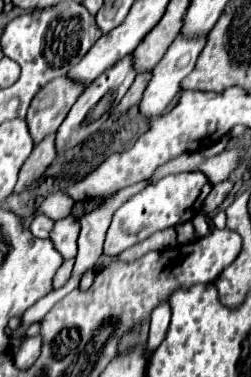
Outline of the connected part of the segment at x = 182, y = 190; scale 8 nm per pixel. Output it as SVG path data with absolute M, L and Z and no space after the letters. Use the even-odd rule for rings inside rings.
M201 172L171 174L171 176L161 178L159 182L143 188L139 194L131 196L113 214L111 226L109 226L107 236L105 236L105 254L115 256L117 252L123 252L123 250L135 246L137 242L145 240L147 236L151 236L157 230L165 230L165 228L171 228L171 226L177 226L181 222L191 220L199 212L209 190L211 190L211 184L205 178L205 174L201 174Z

